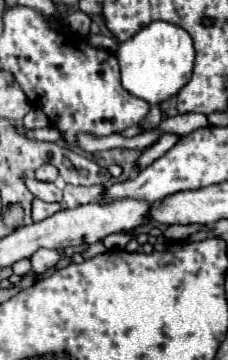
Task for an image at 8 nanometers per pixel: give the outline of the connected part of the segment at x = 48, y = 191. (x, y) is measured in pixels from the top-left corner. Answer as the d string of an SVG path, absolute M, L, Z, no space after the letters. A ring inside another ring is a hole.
M25 178L25 184L33 192L33 196L43 202L61 202L63 200L63 192L51 182L39 182L35 178Z

